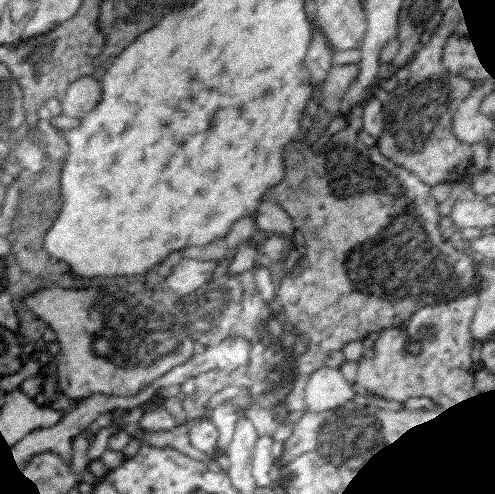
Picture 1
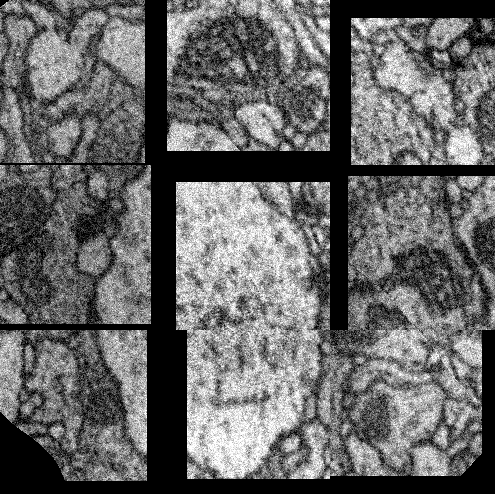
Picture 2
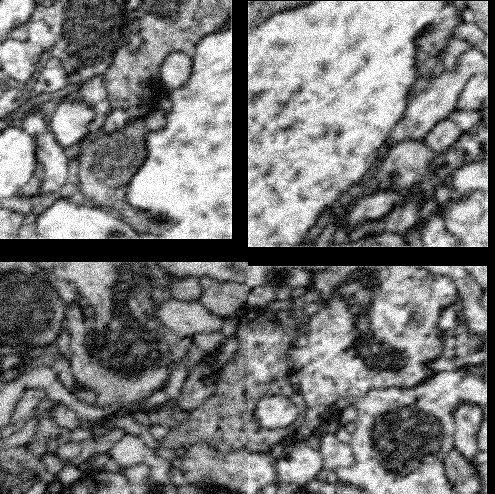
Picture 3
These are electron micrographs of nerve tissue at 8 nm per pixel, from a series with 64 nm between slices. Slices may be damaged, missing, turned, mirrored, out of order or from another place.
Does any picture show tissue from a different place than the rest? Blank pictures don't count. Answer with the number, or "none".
none

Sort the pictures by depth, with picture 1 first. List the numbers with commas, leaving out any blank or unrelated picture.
1, 2, 3

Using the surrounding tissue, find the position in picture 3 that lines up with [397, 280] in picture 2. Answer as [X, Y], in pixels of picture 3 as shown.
[367, 329]

